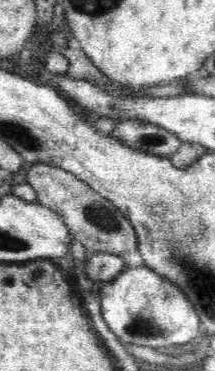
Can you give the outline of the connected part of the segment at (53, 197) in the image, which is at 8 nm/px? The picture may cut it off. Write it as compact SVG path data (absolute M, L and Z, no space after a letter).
M36 163L24 170L26 181L36 191L36 199L55 211L67 224L73 239L80 241L87 254L103 253L123 256L138 249L138 238L132 223L108 199L70 171L49 164Z

